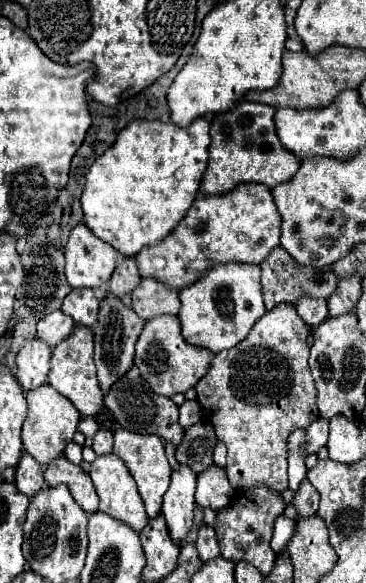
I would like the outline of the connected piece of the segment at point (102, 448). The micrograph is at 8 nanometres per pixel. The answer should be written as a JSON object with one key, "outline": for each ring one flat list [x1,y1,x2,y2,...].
{"outline":[[101,429,95,437,93,437,93,451,97,455,107,455,113,451,113,433]]}

